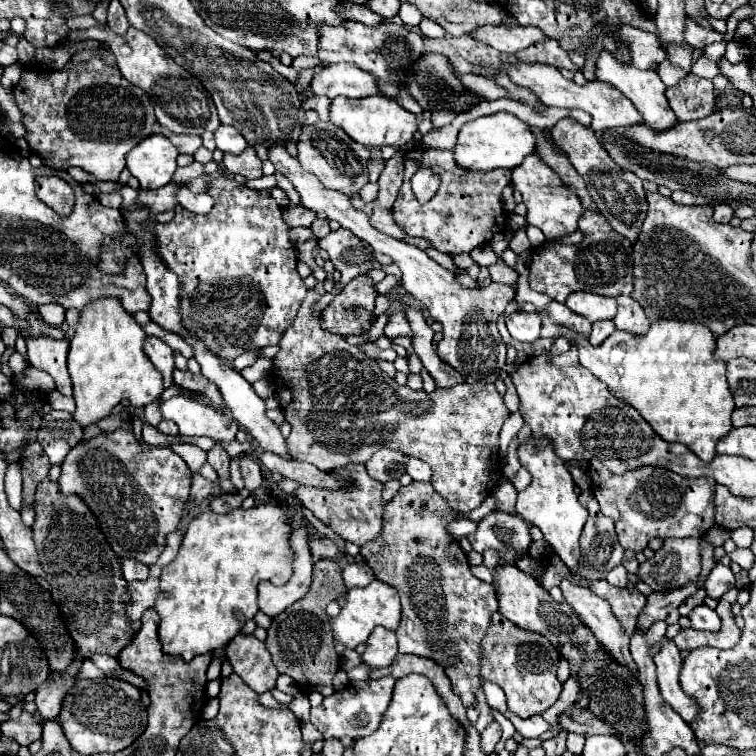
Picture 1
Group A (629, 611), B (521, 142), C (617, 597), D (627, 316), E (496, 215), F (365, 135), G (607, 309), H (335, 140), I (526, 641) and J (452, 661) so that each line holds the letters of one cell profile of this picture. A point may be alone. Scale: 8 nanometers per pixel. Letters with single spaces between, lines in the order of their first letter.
A C
B
D
E
F
G
H
I
J

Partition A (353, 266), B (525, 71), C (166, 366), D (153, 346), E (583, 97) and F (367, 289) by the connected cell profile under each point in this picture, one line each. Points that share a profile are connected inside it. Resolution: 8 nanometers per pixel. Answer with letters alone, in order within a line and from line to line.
A
B E
C D
F

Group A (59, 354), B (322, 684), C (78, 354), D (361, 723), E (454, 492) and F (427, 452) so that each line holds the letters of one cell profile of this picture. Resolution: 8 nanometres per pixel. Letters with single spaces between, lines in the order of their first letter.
A
B
C
D
E F

